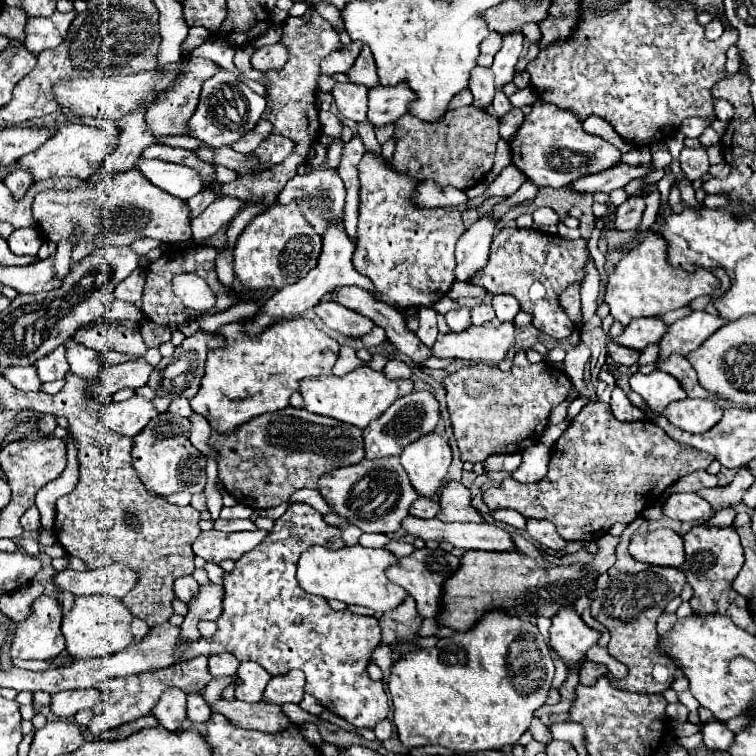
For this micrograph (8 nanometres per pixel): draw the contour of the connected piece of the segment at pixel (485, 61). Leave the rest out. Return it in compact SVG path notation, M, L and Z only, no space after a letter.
M490 33L482 43L480 43L480 57L478 57L478 65L490 67L494 55L498 53L498 49L502 47L502 35L500 33Z

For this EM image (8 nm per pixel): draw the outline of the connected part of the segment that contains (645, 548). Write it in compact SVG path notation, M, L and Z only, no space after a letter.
M656 529L644 535L634 535L630 541L630 555L650 565L680 567L684 563L684 543L672 529Z

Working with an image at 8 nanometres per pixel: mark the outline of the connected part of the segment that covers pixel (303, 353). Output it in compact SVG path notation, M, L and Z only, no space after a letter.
M302 317L278 321L258 337L248 337L240 323L224 325L218 331L226 337L228 345L208 353L200 391L190 399L192 411L206 417L210 427L218 433L234 433L238 425L262 413L288 407L292 393L298 391L298 383L304 377L332 375L340 351L338 341Z

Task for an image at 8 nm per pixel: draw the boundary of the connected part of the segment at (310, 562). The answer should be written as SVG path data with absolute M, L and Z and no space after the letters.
M314 545L300 555L296 579L306 593L320 595L326 599L338 599L348 605L370 607L376 613L386 613L402 605L402 601L408 597L402 587L386 579L384 571L390 565L398 565L398 557L388 549L366 549L362 545L354 545L332 551Z

